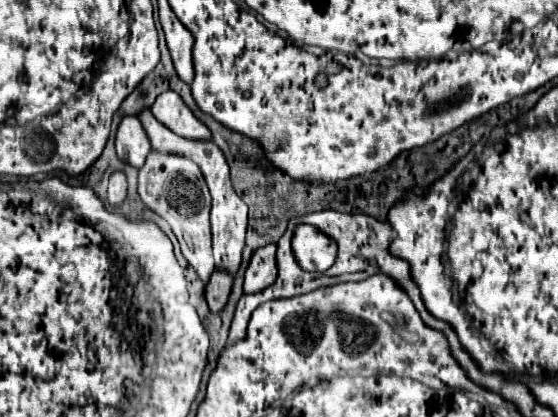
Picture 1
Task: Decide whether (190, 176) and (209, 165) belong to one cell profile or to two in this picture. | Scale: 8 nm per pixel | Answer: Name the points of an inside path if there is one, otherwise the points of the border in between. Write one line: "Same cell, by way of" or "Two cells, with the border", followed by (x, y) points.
Two cells, with the border (151, 151), (158, 152), (159, 154), (181, 155), (183, 158), (194, 162), (195, 166), (198, 166), (202, 172), (211, 195), (212, 253)

